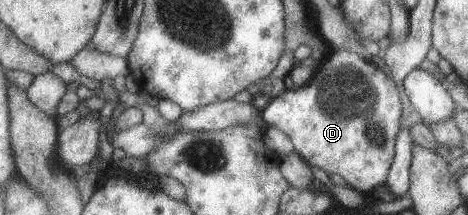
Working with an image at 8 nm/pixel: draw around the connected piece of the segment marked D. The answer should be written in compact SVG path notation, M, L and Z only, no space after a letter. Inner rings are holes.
M335 49L323 56L315 66L311 80L303 87L288 89L272 98L262 113L267 126L279 127L291 137L294 151L309 166L317 167L326 174L337 173L346 181L347 186L360 193L367 193L384 185L393 161L394 141L399 130L402 108L395 86L394 81L384 75L372 61L345 49Z

